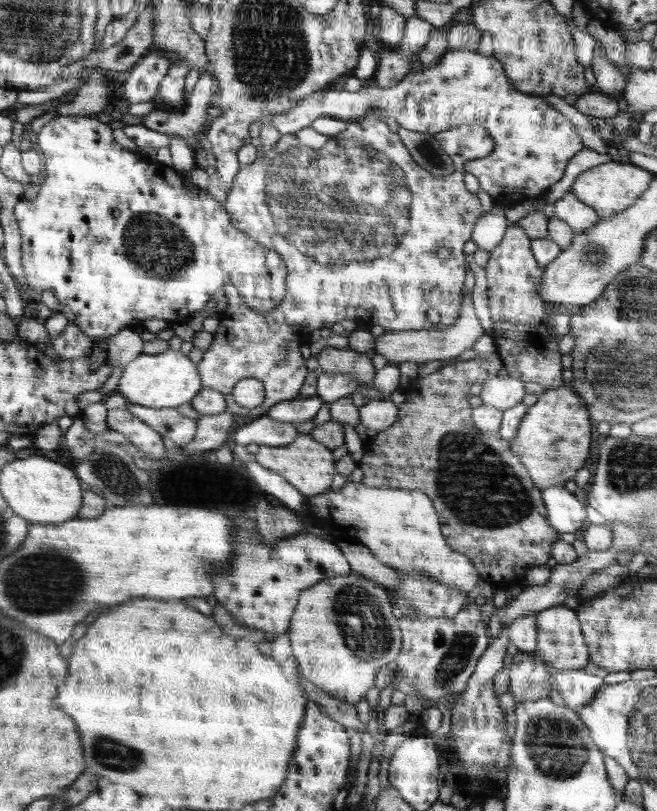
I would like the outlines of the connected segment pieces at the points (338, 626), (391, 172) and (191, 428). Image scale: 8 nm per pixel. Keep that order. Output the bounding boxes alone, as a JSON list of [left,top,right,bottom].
[[287,572,401,706],[198,110,494,420],[127,400,198,446]]

